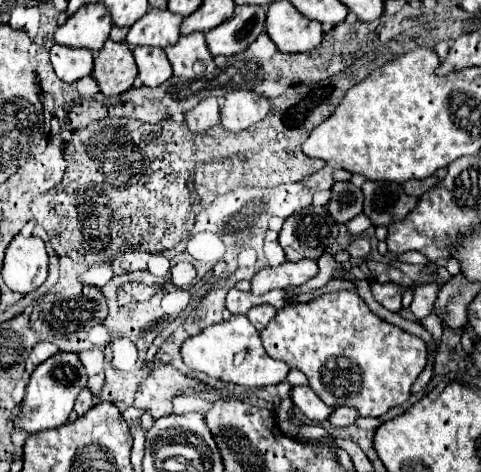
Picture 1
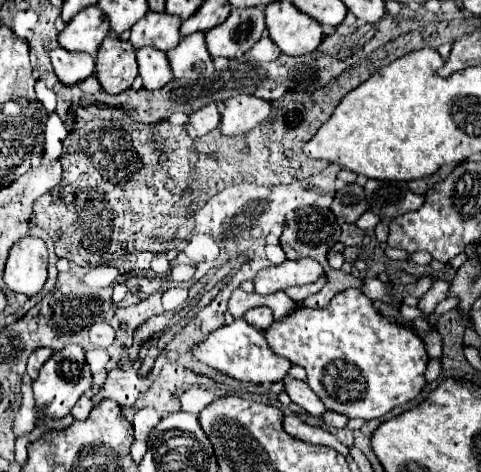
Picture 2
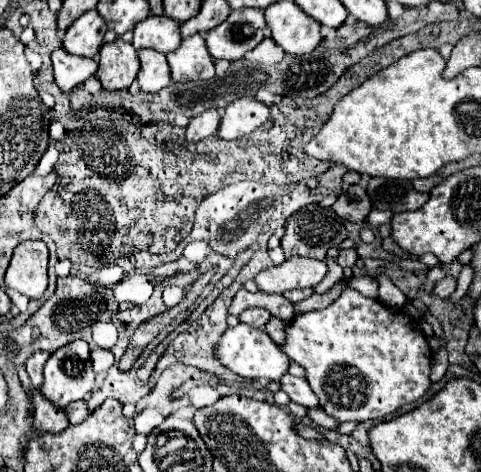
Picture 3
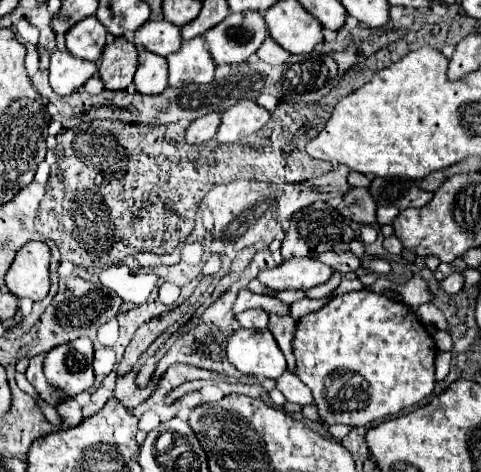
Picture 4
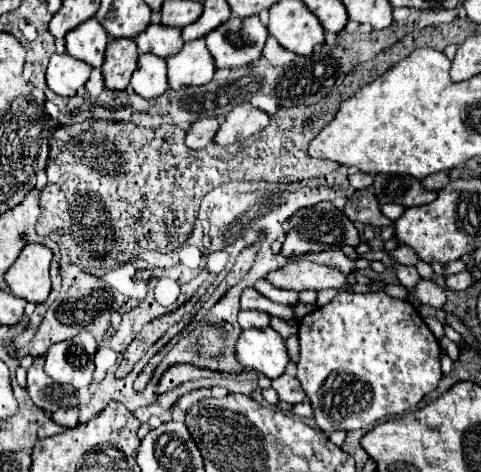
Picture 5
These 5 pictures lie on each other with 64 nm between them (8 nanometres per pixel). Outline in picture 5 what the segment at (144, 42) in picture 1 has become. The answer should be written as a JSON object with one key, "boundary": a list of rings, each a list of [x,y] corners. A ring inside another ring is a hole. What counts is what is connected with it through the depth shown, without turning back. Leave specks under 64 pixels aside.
{"boundary":[[[150,24],[144,32],[134,38],[138,52],[152,52],[160,58],[168,58],[182,50],[184,40],[180,28],[168,28],[166,24]]]}

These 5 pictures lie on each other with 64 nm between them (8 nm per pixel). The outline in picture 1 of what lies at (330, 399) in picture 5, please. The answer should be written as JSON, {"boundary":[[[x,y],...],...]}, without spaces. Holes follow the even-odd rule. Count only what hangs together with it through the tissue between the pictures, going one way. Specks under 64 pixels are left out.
{"boundary":[[[354,292],[322,294],[308,302],[298,302],[296,296],[286,294],[292,304],[284,304],[272,322],[260,332],[266,352],[286,362],[308,376],[310,388],[332,408],[352,406],[360,416],[382,416],[390,408],[404,404],[410,398],[410,386],[426,366],[428,348],[422,338],[416,338],[402,328],[380,320],[364,300]]]}

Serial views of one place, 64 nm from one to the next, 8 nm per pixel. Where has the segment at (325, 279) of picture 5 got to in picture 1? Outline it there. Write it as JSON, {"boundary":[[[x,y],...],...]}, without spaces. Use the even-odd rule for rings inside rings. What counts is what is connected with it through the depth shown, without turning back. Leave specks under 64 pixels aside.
{"boundary":[[[300,260],[300,262],[284,262],[278,268],[262,268],[252,278],[250,292],[260,296],[274,288],[290,288],[290,286],[302,286],[310,278],[314,278],[318,272],[316,260]]]}

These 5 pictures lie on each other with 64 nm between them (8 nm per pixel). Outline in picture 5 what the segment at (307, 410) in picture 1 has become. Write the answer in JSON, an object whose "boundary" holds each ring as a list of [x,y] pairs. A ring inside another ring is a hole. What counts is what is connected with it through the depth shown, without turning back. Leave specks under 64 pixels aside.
{"boundary":[[[284,372],[280,378],[274,378],[274,380],[272,380],[272,388],[278,392],[280,400],[284,400],[284,402],[290,402],[290,404],[308,402],[308,396],[306,396],[306,392],[302,390],[300,382],[298,382],[294,376],[286,374],[286,372]]]}

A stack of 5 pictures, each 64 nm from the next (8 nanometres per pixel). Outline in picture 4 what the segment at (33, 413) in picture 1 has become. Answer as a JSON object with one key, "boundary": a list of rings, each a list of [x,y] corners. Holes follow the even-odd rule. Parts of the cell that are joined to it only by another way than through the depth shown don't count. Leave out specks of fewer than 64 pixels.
{"boundary":[[[86,336],[56,346],[44,360],[48,384],[60,390],[64,398],[76,398],[78,394],[88,392],[94,386],[92,354],[92,342]]]}

